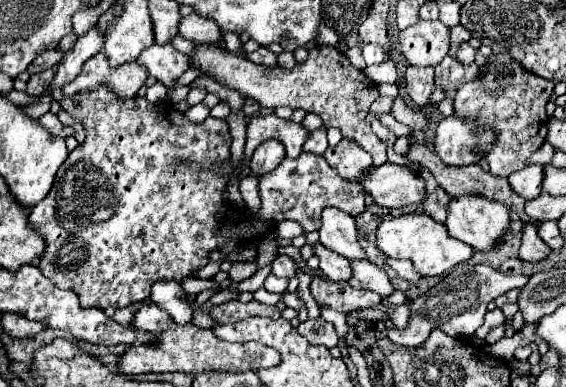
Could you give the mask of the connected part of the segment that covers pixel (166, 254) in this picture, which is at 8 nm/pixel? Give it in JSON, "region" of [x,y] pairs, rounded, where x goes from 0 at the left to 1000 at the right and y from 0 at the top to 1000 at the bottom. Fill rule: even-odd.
{"region":[[[170,225],[170,230],[141,238],[124,251],[124,297],[143,315],[152,344],[152,370],[134,380],[131,390],[124,390],[120,411],[110,421],[110,432],[99,447],[99,468],[95,483],[88,488],[88,499],[81,504],[81,514],[74,525],[67,525],[67,535],[60,535],[60,545],[53,550],[53,581],[57,592],[64,592],[78,623],[81,623],[81,649],[71,669],[71,700],[74,711],[81,711],[81,721],[88,721],[99,742],[106,747],[124,747],[141,767],[141,788],[145,793],[170,793],[170,798],[191,798],[191,793],[226,793],[233,783],[254,778],[265,762],[265,742],[269,731],[283,726],[283,721],[311,721],[322,726],[329,711],[339,705],[339,695],[350,695],[357,685],[367,680],[367,664],[378,643],[389,643],[399,623],[413,618],[413,623],[445,623],[459,607],[466,607],[473,592],[481,592],[484,581],[491,581],[502,566],[516,566],[527,571],[537,597],[562,597],[565,576],[569,576],[569,545],[576,535],[594,535],[601,545],[611,545],[618,556],[636,556],[647,535],[643,535],[643,488],[636,483],[636,473],[622,473],[604,463],[580,421],[572,406],[565,401],[551,401],[551,395],[534,395],[527,411],[502,411],[498,426],[491,426],[484,442],[463,452],[459,478],[456,478],[456,504],[459,504],[459,550],[442,550],[438,540],[417,540],[417,535],[399,535],[396,525],[396,488],[403,473],[405,452],[389,455],[375,437],[373,421],[378,416],[401,416],[406,411],[406,370],[410,370],[410,349],[403,339],[403,318],[396,307],[378,307],[378,302],[364,302],[357,318],[339,318],[329,307],[325,292],[300,282],[297,266],[261,266],[258,251],[233,251],[233,256],[208,256],[208,245],[201,245],[201,235],[194,235],[194,225]],[[316,411],[332,416],[330,432],[323,439],[304,439],[302,429]]]}

